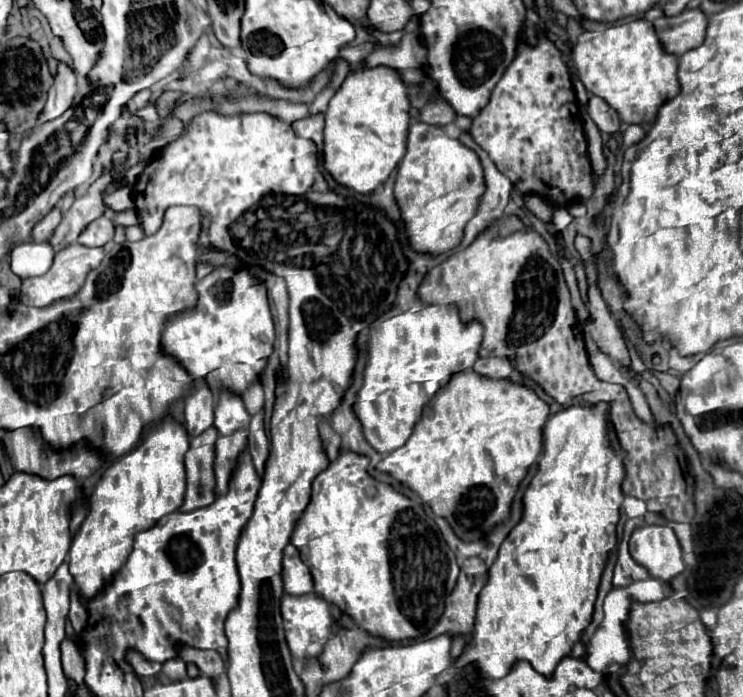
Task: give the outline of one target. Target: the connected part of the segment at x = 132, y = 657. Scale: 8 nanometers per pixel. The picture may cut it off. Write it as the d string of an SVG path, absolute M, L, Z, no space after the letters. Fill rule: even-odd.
M130 652L130 654L128 654L128 662L134 666L134 672L136 672L140 678L154 678L154 680L160 678L162 666L160 666L158 662L146 662L138 652Z

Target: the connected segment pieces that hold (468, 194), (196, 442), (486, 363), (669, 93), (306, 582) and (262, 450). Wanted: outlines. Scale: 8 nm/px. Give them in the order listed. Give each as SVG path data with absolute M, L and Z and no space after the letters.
M416 122L408 130L408 148L404 158L398 164L396 184L394 184L394 198L400 208L400 218L406 226L406 236L410 240L410 246L418 254L426 256L440 256L446 252L452 252L464 234L466 222L476 214L478 198L484 192L484 174L478 160L478 154L458 140L452 140L446 136L446 132L440 126L426 126L422 122Z
M214 428L202 432L198 438L190 440L190 450L186 452L186 496L180 512L192 512L198 508L206 508L216 500L216 476L214 476L214 442L218 432Z
M478 358L474 362L472 370L480 376L486 376L492 380L502 380L502 378L508 378L508 374L512 372L512 366L506 358Z
M632 20L626 24L618 24L606 30L596 30L596 32L584 32L578 36L576 46L572 48L572 58L578 70L578 76L586 90L592 96L604 98L622 118L626 124L644 124L652 122L656 118L658 108L674 98L680 92L676 68L678 68L678 58L672 54L666 54L656 38L652 22L646 20Z
M288 544L284 548L284 570L282 570L282 580L284 580L284 592L302 596L312 592L312 574L308 566L300 560L298 550Z
M258 412L252 416L252 422L250 422L250 438L248 438L248 454L252 456L252 462L254 462L254 468L258 472L258 476L264 474L264 466L266 466L266 460L268 460L268 454L270 454L270 446L268 446L268 438L266 438L266 432L264 432L264 422L262 422L264 414Z

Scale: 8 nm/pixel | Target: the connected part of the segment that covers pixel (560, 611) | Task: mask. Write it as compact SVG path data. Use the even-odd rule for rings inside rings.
M578 404L578 406L570 406L560 410L558 414L554 414L552 418L548 418L546 426L544 426L544 434L546 434L546 444L544 444L544 454L540 458L540 468L538 474L532 478L526 494L524 494L524 514L522 520L518 522L518 526L514 526L514 530L508 534L508 538L502 542L498 558L494 562L494 566L490 568L490 578L488 584L482 588L480 600L478 600L478 618L474 624L474 646L466 648L464 654L456 660L456 666L464 672L466 668L476 668L480 670L480 674L484 678L502 678L510 672L512 664L518 660L526 660L534 666L534 670L538 670L540 674L550 676L554 672L554 666L570 654L574 642L580 638L582 630L592 622L592 610L594 610L594 602L596 602L596 594L598 594L598 586L600 586L600 576L608 558L608 552L612 548L616 548L616 524L620 520L620 504L624 500L624 494L620 494L620 484L624 480L624 466L622 466L622 458L624 452L616 440L616 434L610 426L610 422L606 422L606 404Z

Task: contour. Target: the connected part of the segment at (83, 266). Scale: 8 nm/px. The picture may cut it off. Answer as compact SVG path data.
M70 244L66 246L64 250L60 250L56 256L54 256L54 264L52 268L42 274L42 276L34 276L34 278L26 278L22 282L22 302L24 304L30 304L30 306L36 306L36 308L44 308L44 306L50 306L62 298L70 298L74 296L82 282L86 280L86 274L90 270L94 270L104 258L104 250L102 248L88 248L88 246L82 246L82 244Z

